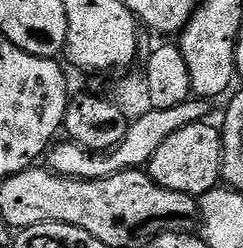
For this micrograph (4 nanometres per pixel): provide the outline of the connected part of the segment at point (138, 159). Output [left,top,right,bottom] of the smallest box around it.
[46,99,209,181]

